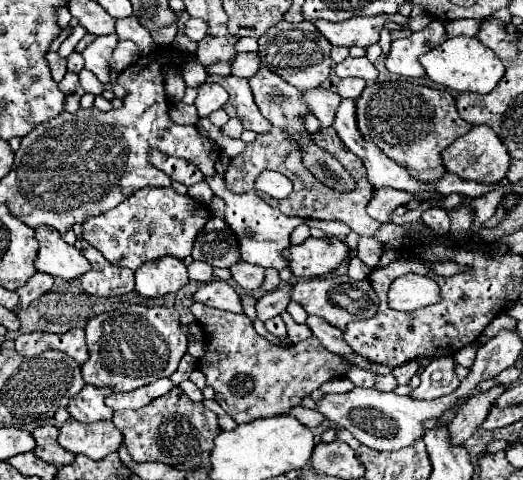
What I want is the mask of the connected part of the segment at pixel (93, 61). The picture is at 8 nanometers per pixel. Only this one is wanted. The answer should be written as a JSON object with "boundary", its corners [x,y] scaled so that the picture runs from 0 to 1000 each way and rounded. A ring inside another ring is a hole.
{"boundary":[[[214,69],[214,73],[187,77],[180,90],[172,90],[157,106],[164,144],[172,144],[195,173],[199,173],[199,160],[207,160],[210,152],[210,123],[214,123],[222,94],[226,94],[226,77]]]}

